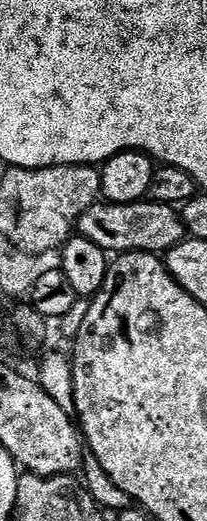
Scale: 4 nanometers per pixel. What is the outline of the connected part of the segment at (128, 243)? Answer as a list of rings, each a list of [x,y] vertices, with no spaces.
[[[147,199],[138,203],[110,205],[97,203],[92,205],[80,217],[79,236],[98,243],[105,253],[119,255],[122,253],[154,253],[166,255],[186,239],[184,219],[179,208]]]

